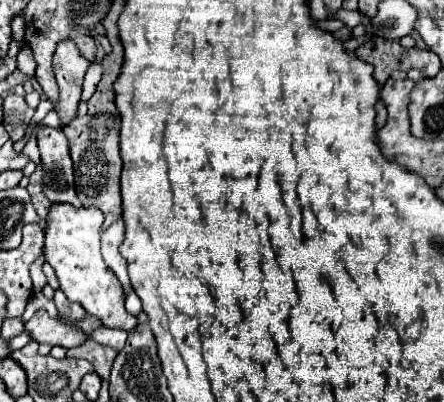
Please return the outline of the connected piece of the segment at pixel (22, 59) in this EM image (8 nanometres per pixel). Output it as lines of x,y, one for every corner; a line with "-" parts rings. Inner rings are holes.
21,47
19,55
17,55
17,69
21,73
25,73
27,77
35,75
35,57
33,57
33,53
31,53
29,47

